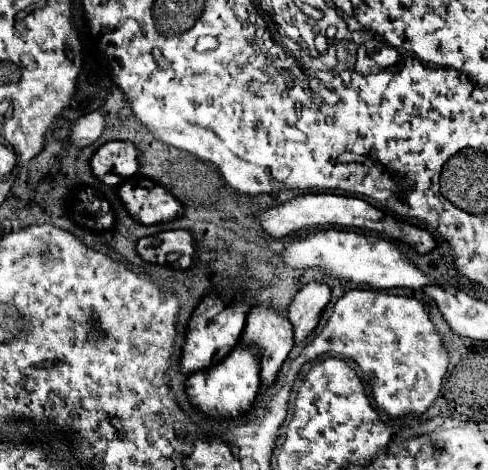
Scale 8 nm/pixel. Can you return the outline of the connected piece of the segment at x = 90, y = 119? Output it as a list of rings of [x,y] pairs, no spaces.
[[[89,112],[87,116],[81,116],[79,120],[75,120],[75,124],[71,126],[69,140],[79,148],[89,146],[95,140],[99,140],[99,136],[103,134],[103,128],[105,128],[105,116],[101,112]]]

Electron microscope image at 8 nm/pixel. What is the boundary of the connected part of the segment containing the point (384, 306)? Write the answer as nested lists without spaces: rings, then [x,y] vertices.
[[[349,290],[333,308],[321,334],[303,348],[307,360],[321,356],[351,358],[363,372],[369,372],[375,404],[389,416],[423,414],[439,396],[449,356],[435,332],[429,314],[417,298],[393,296],[375,290]]]

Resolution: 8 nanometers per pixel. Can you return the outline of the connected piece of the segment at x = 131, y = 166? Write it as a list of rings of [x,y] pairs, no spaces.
[[[107,142],[89,160],[91,172],[107,186],[119,186],[139,170],[139,152],[131,142]]]

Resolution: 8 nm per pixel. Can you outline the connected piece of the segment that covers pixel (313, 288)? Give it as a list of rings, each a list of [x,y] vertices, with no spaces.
[[[309,282],[305,288],[301,288],[295,294],[293,302],[287,308],[287,318],[293,326],[295,344],[301,344],[315,330],[329,298],[331,290],[327,284],[321,282]]]

